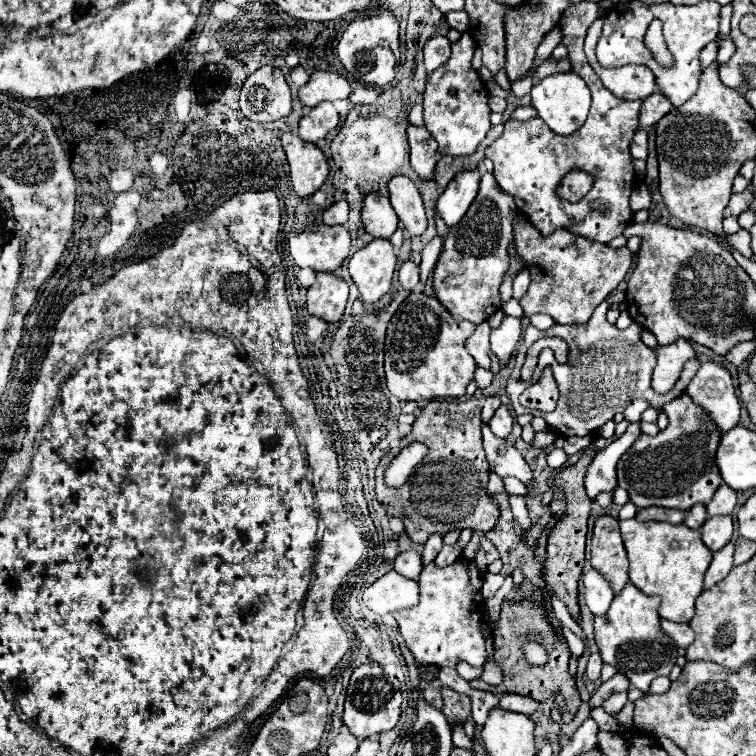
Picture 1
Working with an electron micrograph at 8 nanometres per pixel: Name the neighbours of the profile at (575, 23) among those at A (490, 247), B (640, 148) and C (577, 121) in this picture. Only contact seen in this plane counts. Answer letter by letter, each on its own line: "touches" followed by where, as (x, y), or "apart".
A: touches (507, 192)
B: touches (631, 143)
C: touches (587, 113)

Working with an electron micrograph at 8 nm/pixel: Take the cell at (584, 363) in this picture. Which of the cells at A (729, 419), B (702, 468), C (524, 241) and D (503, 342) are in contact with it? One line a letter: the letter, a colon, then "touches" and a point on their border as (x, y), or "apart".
A: touches (693, 377)
B: touches (673, 399)
C: touches (590, 316)
D: touches (518, 342)

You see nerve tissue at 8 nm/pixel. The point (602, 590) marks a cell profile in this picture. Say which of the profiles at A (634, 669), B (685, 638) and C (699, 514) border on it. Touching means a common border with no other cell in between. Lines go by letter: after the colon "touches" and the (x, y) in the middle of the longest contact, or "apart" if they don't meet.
A: touches (608, 608)
B: apart
C: apart

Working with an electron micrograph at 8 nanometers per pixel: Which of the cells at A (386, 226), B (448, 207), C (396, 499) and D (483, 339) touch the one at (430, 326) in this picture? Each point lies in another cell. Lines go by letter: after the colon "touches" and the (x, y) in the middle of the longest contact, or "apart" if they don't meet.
A: apart
B: apart
C: touches (435, 398)
D: touches (465, 343)

